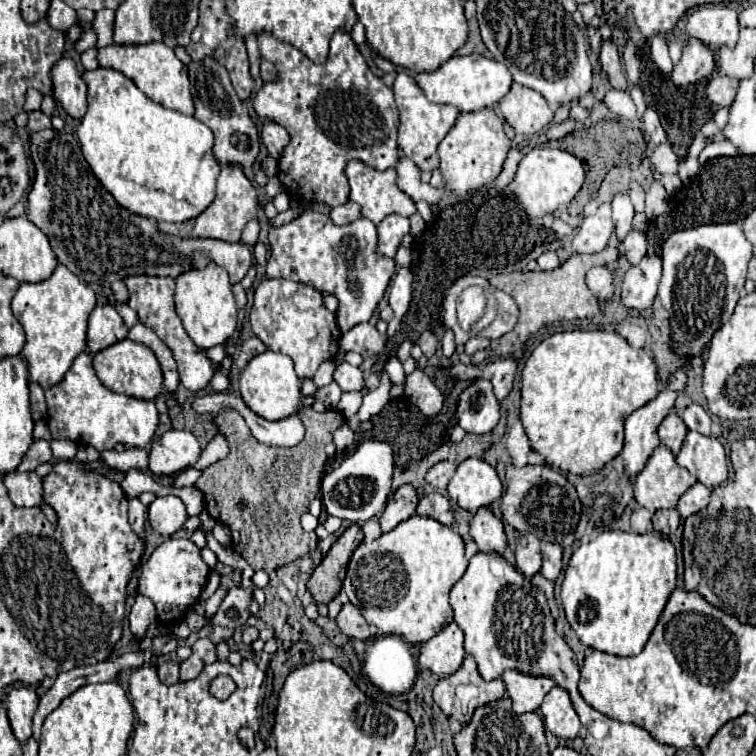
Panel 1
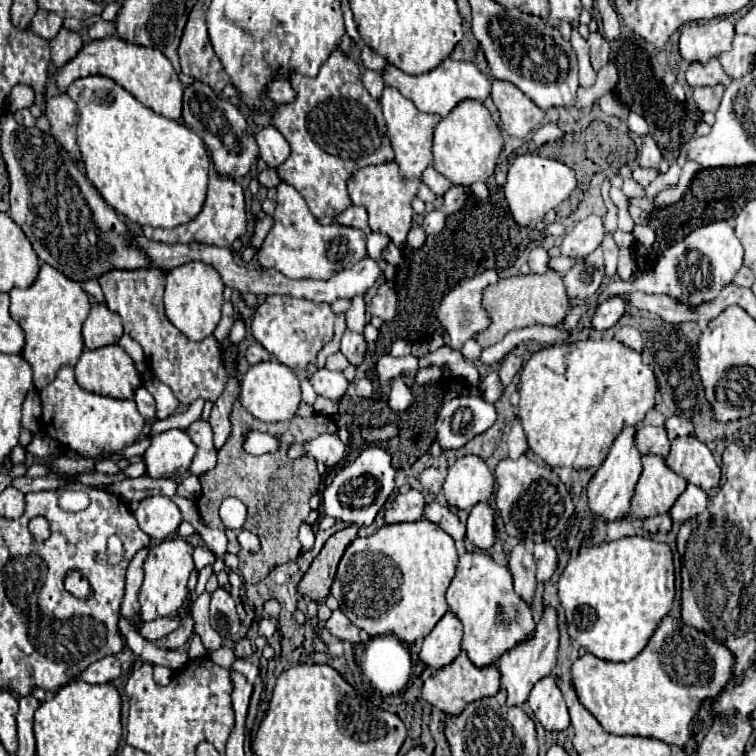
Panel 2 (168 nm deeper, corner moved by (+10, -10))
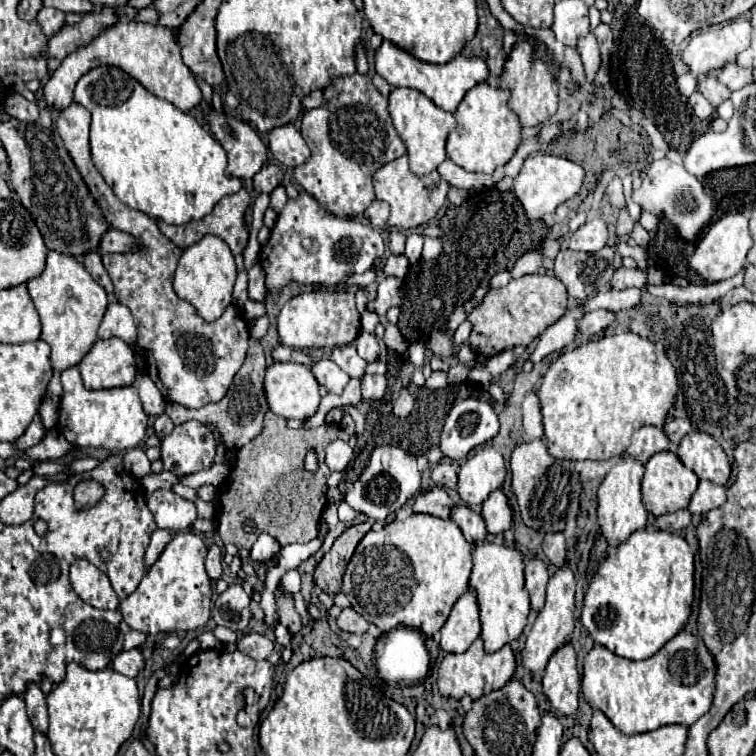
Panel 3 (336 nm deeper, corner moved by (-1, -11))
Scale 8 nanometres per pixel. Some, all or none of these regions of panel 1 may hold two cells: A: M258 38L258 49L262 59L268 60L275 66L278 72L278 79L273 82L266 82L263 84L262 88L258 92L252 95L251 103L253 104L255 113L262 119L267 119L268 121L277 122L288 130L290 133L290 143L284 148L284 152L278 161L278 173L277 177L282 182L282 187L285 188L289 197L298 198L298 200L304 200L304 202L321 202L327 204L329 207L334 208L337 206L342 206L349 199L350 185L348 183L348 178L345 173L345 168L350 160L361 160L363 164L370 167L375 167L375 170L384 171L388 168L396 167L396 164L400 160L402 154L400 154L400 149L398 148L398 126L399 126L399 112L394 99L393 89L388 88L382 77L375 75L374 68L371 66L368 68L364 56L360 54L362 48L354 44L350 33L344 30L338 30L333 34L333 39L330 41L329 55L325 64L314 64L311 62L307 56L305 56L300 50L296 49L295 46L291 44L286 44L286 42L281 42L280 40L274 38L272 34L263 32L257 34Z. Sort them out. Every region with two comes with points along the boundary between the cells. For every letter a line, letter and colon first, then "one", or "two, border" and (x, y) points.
A: one

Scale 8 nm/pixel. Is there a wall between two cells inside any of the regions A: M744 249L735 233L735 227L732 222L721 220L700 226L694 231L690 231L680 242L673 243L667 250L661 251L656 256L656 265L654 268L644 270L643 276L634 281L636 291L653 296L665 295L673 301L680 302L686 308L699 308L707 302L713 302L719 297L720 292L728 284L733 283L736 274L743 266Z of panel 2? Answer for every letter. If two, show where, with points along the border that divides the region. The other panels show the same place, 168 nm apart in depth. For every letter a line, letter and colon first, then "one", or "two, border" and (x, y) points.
A: one

